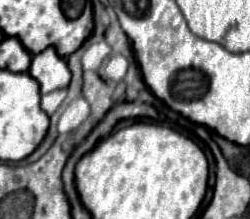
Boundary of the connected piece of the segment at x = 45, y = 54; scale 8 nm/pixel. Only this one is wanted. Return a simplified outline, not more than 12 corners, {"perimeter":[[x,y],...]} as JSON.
{"perimeter":[[53,47],[33,55],[29,75],[41,93],[65,89],[67,61]]}

